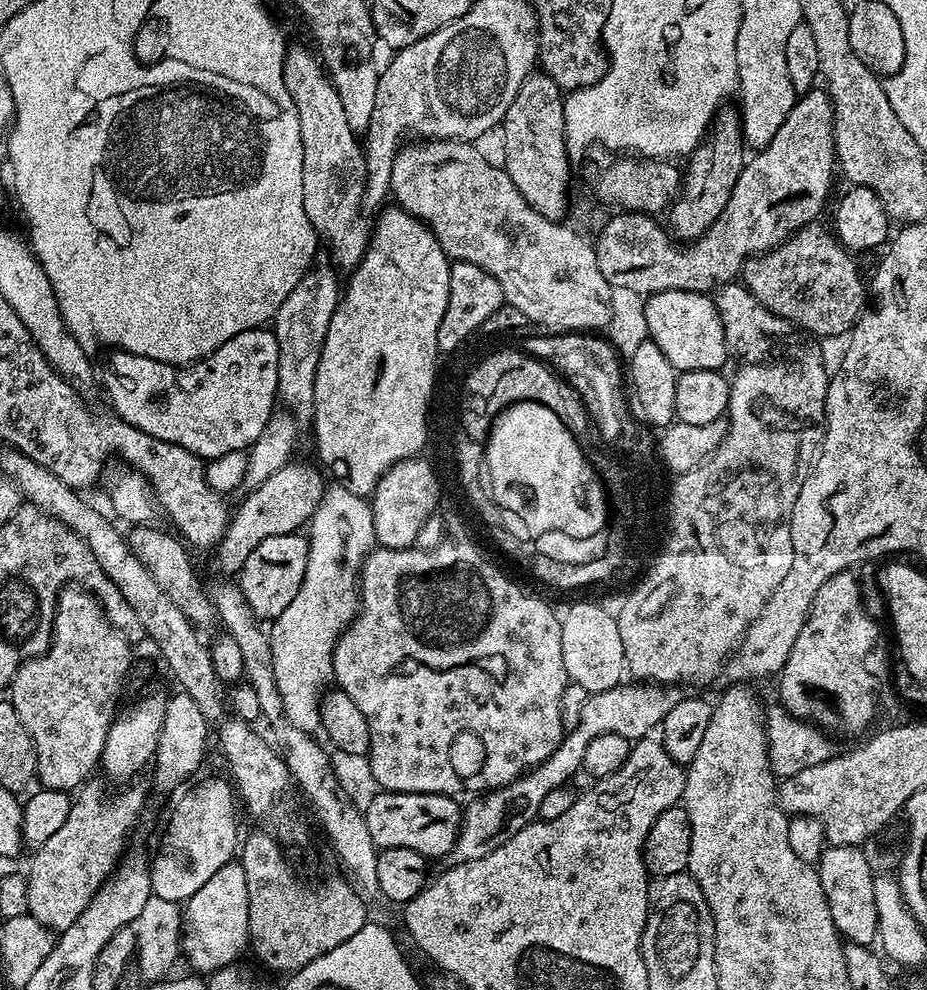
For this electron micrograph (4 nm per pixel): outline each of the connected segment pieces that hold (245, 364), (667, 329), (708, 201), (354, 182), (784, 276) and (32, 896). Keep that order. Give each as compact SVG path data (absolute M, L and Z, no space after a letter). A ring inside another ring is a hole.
M268 326L251 328L234 338L230 338L230 342L218 346L218 350L214 350L203 360L196 361L195 364L177 366L151 360L133 352L121 352L119 350L112 350L107 354L109 356L108 365L104 368L104 392L108 395L109 402L112 403L109 404L111 411L115 412L117 416L121 416L130 426L142 430L142 434L150 434L162 442L170 442L174 446L182 446L186 450L190 450L190 454L199 456L205 462L217 460L222 454L242 452L251 448L254 441L258 438L258 434L262 434L262 430L266 430L266 422L272 417L273 411L278 404L278 342L275 341L273 329Z
M666 290L652 293L645 299L644 306L648 327L647 339L653 340L658 350L666 354L666 358L677 373L724 368L724 359L729 359L730 353L724 341L716 301L711 295L703 292Z
M721 107L716 116L712 119L711 125L699 146L692 151L692 155L687 157L685 167L682 172L682 187L679 197L674 204L671 205L670 211L667 213L667 223L670 225L670 232L677 241L691 242L696 240L706 230L710 230L710 226L722 214L722 210L726 210L726 202L730 202L730 190L734 190L734 182L738 182L738 174L742 174L746 163L746 145L744 142L744 128L740 124L740 113L735 107Z
M311 47L285 51L282 79L298 110L298 130L302 130L302 206L306 206L306 218L310 218L313 233L328 243L332 264L351 270L360 264L370 239L370 220L364 217L365 151L358 134L346 122L335 86Z
M813 222L807 224L805 228L801 228L795 236L789 236L783 244L777 246L777 248L771 248L769 252L765 252L763 256L753 256L751 260L748 260L744 264L744 270L742 273L742 283L745 288L750 289L754 294L754 298L758 298L758 302L762 302L762 306L769 308L774 314L778 314L782 318L786 318L797 329L805 328L808 332L813 332L816 336L840 336L851 333L853 326L856 325L857 320L860 318L861 312L866 308L866 280L860 277L860 268L855 264L853 253L849 252L835 235L831 231L828 232L823 228L823 223Z
M96 778L89 779L75 793L66 823L47 842L42 842L42 846L31 853L32 861L28 864L28 870L26 869L29 890L28 911L38 922L53 930L67 928L78 918L78 914L82 914L82 910L86 910L86 906L90 906L94 894L98 894L101 886L107 883L109 876L116 871L116 865L129 847L128 835L144 812L144 792L138 785L136 782L129 783L121 787L124 788L121 792L111 796Z

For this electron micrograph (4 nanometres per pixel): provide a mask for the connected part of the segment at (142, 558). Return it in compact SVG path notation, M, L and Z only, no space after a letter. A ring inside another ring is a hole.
M133 527L132 533L129 531L126 536L129 549L138 558L138 562L142 562L142 566L146 566L150 574L154 574L154 582L158 582L158 586L166 590L170 602L174 602L178 610L186 614L191 624L195 624L200 630L205 630L204 628L210 627L212 623L215 625L218 620L216 608L208 596L205 585L200 585L200 580L196 577L195 570L192 569L192 560L184 550L185 545L171 531L163 532L160 528L152 527Z

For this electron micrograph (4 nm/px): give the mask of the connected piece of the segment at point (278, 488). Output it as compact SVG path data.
M289 462L282 466L282 470L270 474L270 478L262 482L262 486L251 489L247 493L248 497L234 508L228 529L211 553L212 568L224 575L221 577L235 577L246 562L246 558L254 554L254 546L258 546L258 542L266 542L266 538L274 538L278 534L299 533L300 527L303 529L309 523L312 515L322 504L326 487L325 473L315 463L314 465L296 463Z

